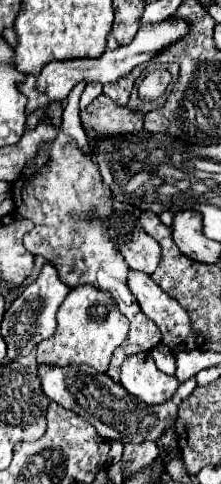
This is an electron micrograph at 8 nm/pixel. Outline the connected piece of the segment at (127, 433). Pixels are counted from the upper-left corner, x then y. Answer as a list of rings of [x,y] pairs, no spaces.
[[[41,364],[37,370],[37,376],[41,380],[43,392],[47,394],[49,400],[55,400],[59,406],[73,410],[85,422],[95,426],[97,434],[101,438],[109,440],[119,440],[119,442],[159,442],[159,438],[169,430],[169,426],[175,424],[177,420],[177,406],[185,398],[175,394],[169,402],[149,406],[127,394],[127,390],[119,384],[115,384],[107,374],[95,372],[91,366],[67,366],[67,368],[57,368],[49,364]]]

